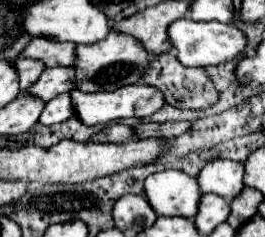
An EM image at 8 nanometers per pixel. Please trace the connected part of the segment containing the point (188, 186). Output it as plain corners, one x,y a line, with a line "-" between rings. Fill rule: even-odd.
161,171
145,179
145,197
157,215
195,217
201,197
197,179
183,171

